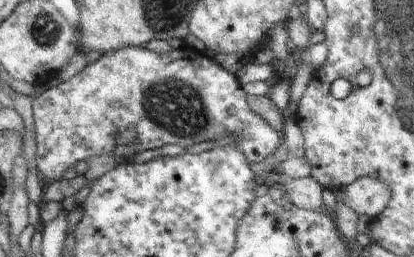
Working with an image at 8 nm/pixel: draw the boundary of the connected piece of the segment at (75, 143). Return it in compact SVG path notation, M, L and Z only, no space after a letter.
M188 46L181 48L172 48L170 51L158 54L146 47L122 47L122 49L116 49L116 51L106 51L94 62L88 64L80 73L74 75L67 81L56 85L56 87L51 87L50 89L44 91L42 94L36 94L32 99L32 113L34 118L34 126L36 132L36 165L40 174L48 179L62 179L63 173L74 167L77 161L82 161L82 159L88 159L88 157L93 157L94 155L106 155L112 153L112 151L121 151L117 142L116 135L122 133L124 129L134 129L136 131L136 142L133 146L133 151L142 152L148 149L156 149L156 147L162 147L163 145L176 144L181 147L190 147L194 143L202 143L202 141L212 141L214 139L224 137L226 138L231 133L236 135L236 145L238 149L244 153L246 159L249 163L264 163L268 161L270 157L276 156L276 149L282 144L282 136L277 131L274 131L267 123L258 115L254 113L250 106L248 105L246 99L246 93L243 87L239 85L234 74L226 71L222 66L220 66L214 59L209 58L202 52L197 51Z

